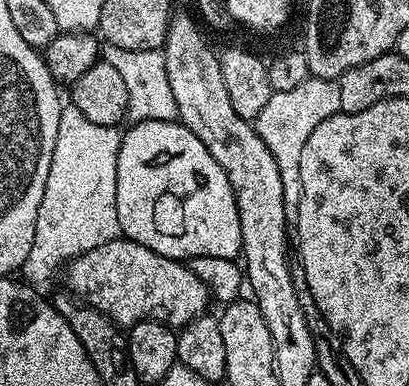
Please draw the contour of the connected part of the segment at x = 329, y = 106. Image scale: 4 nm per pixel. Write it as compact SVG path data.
M308 77L304 84L291 88L289 92L279 90L271 93L268 104L264 104L264 112L256 119L256 129L260 140L272 152L276 160L276 168L280 168L280 180L284 184L284 208L287 223L294 224L298 220L298 205L302 189L300 188L300 152L304 152L304 144L308 144L308 136L316 124L328 120L328 116L340 111L340 88L337 81L329 78Z

